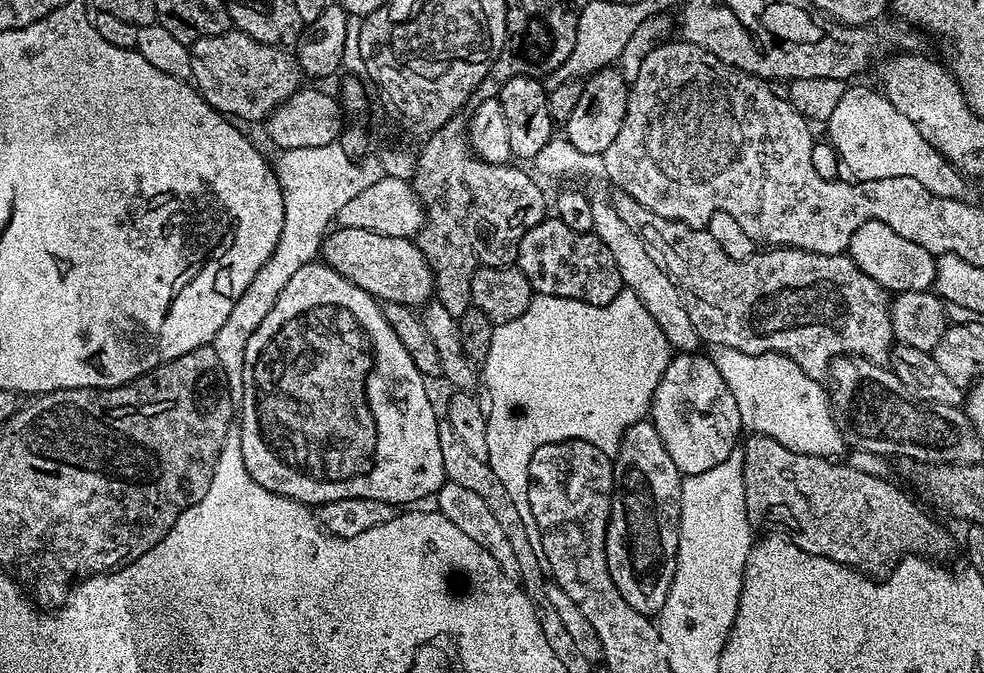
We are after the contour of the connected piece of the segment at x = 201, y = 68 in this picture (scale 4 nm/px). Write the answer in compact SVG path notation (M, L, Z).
M239 30L198 38L190 46L190 66L190 80L200 97L237 121L267 121L279 104L302 87L300 64L291 51L258 42Z

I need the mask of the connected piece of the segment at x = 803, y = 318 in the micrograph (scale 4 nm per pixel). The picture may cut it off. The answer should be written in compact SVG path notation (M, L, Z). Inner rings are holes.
M622 191L611 193L618 218L638 234L643 243L658 257L664 273L674 282L684 300L699 339L708 346L738 350L754 356L777 352L793 359L812 380L823 381L828 367L839 356L863 356L866 360L884 362L894 347L892 335L892 306L885 288L869 274L864 274L847 254L818 254L801 248L760 250L748 261L730 258L724 244L714 242L711 231L691 228L677 220L646 210L642 202L630 198Z

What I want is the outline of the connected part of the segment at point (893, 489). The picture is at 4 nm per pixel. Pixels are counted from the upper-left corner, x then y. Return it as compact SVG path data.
M749 435L742 444L744 454L744 497L746 498L746 510L753 525L764 527L764 530L783 530L784 528L798 528L794 530L796 540L793 545L802 550L806 550L811 556L825 556L839 564L847 564L849 568L855 568L865 574L872 574L875 568L880 568L888 563L887 566L895 566L904 559L905 556L919 556L921 558L944 558L952 548L952 536L940 524L935 524L902 489L896 484L891 484L891 479L882 477L871 477L870 474L864 474L859 470L852 469L847 462L833 462L826 457L814 457L806 453L795 453L794 450L788 450L786 446L780 445L774 438Z

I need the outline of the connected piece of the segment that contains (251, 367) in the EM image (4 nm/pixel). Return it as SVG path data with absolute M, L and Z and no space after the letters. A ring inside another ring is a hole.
M313 262L302 266L290 282L286 282L286 290L278 294L278 302L274 302L274 310L262 318L262 326L250 334L250 342L246 342L246 362L244 363L244 424L240 434L242 462L246 462L246 470L250 470L250 478L258 482L258 486L266 486L279 496L296 500L299 504L319 506L326 502L338 502L342 498L378 498L378 502L386 502L397 506L412 506L415 500L435 497L439 488L444 485L445 474L442 466L442 446L438 442L438 426L440 420L436 416L436 408L428 397L426 377L414 366L414 358L406 354L406 346L398 342L398 334L390 330L390 322L386 322L381 301L375 296L366 294L354 282L342 278L330 266L322 262Z

